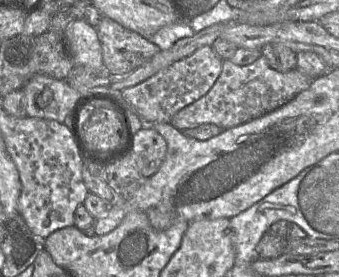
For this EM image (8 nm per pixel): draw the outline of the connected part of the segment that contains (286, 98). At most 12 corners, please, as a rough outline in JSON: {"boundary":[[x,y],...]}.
{"boundary":[[263,55],[223,61],[208,93],[178,111],[180,131],[229,129],[286,104],[313,80]]}

